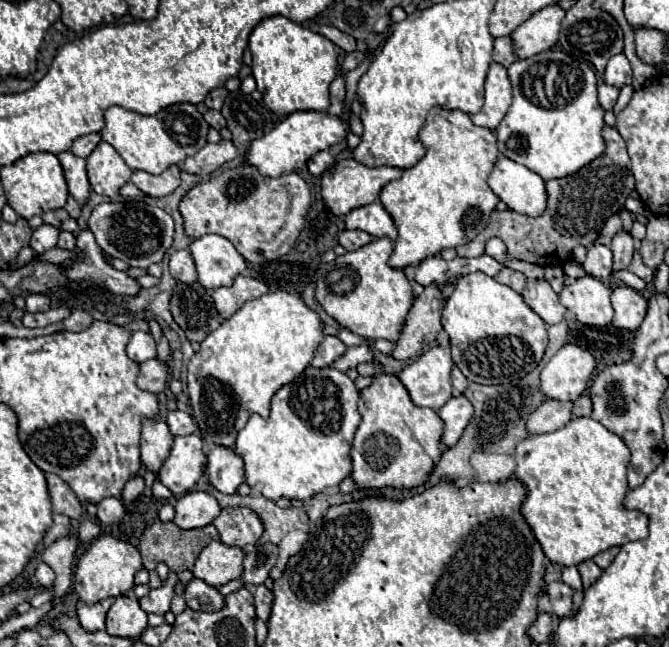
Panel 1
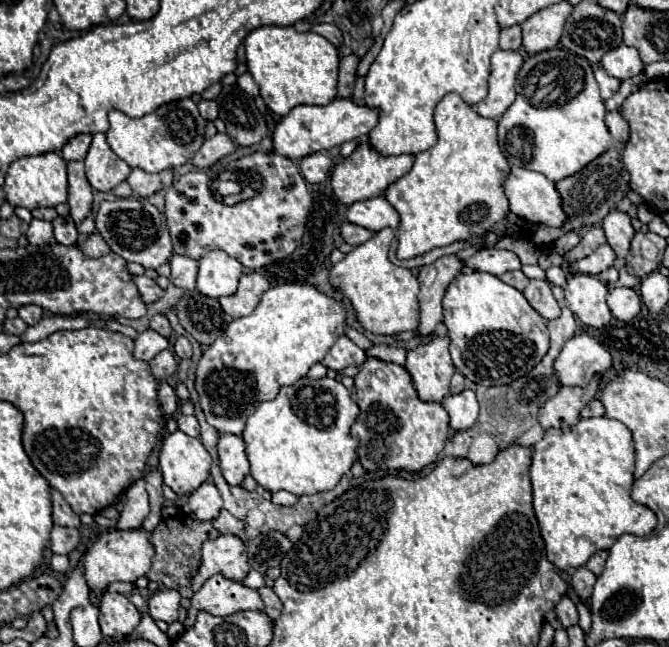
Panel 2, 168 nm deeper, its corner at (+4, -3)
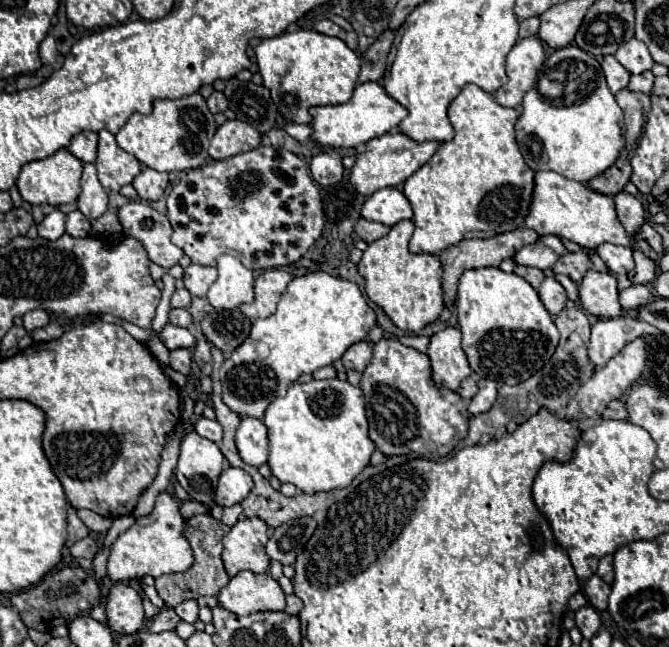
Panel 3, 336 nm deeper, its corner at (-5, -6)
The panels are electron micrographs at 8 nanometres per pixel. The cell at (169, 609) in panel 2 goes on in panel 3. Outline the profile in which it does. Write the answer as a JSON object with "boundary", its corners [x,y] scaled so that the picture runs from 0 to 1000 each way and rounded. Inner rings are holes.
{"boundary":[[[277,927],[268,937],[262,937],[259,943],[265,946],[265,952],[274,961],[283,961],[283,964],[291,964],[294,961],[294,930],[291,927]]]}

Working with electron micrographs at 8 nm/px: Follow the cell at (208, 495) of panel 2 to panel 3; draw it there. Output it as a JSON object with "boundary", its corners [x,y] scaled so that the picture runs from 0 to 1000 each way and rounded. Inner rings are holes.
{"boundary":[[[339,720],[327,736],[327,751],[321,760],[324,782],[348,782],[357,779],[375,757],[378,745],[366,726]]]}

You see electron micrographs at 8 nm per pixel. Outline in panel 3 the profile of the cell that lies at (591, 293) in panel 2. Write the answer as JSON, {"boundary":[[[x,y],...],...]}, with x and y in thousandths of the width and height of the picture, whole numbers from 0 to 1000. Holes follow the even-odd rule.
{"boundary":[[[880,417],[865,439],[865,464],[868,473],[895,495],[922,491],[931,485],[922,457],[922,433],[913,423]]]}

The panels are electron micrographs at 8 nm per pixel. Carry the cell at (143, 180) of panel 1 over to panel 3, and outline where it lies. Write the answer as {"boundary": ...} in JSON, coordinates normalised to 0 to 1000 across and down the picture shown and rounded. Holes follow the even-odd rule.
{"boundary":[[[214,260],[211,269],[199,278],[199,287],[208,300],[211,309],[226,312],[226,309],[238,309],[247,300],[247,291],[253,284],[253,275],[247,266],[235,266],[229,260]]]}

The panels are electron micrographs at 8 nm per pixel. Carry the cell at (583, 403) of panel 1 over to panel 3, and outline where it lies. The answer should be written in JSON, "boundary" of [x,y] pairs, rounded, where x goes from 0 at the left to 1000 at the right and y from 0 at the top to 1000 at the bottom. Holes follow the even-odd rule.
{"boundary":[[[916,618],[904,637],[898,640],[898,646],[916,646],[916,649],[937,649],[937,634],[934,624],[928,618]]]}

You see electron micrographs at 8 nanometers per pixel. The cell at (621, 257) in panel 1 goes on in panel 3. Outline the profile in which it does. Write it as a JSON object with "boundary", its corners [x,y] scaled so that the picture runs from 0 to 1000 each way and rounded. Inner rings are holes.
{"boundary":[[[937,297],[922,300],[919,321],[922,321],[922,337],[928,340],[928,346],[934,346],[934,359],[940,359],[940,365],[946,365],[946,359],[952,359],[958,346],[964,346],[964,325],[949,303]]]}

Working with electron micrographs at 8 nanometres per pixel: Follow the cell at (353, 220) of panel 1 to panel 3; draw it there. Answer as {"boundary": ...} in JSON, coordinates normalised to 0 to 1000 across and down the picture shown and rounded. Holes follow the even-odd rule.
{"boundary":[[[572,291],[546,309],[540,334],[546,340],[570,343],[575,349],[590,349],[599,340],[617,337],[617,325],[596,291]]]}

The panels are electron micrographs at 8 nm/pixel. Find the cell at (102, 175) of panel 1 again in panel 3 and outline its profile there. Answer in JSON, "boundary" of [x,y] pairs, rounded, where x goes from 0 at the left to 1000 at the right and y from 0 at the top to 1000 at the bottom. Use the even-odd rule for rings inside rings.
{"boundary":[[[151,201],[142,260],[148,266],[148,281],[154,284],[154,291],[178,297],[181,287],[196,284],[199,275],[211,266],[211,250],[181,232],[163,201]]]}

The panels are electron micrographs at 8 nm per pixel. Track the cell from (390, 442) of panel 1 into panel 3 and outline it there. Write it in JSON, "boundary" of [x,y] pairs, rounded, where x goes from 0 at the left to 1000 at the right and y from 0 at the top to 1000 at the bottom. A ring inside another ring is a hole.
{"boundary":[[[567,526],[537,597],[546,609],[552,677],[578,708],[620,702],[656,711],[674,702],[698,674],[698,621],[683,606],[644,590],[641,553],[626,541],[608,538],[593,526]]]}

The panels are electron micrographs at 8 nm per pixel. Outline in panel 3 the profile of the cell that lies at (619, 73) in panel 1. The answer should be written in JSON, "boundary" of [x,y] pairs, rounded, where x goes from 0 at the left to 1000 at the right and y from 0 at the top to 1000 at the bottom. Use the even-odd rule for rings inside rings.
{"boundary":[[[943,59],[940,65],[934,65],[922,80],[919,80],[922,96],[940,111],[940,114],[958,114],[964,108],[976,105],[976,90],[967,77],[967,71],[961,65],[955,65],[952,59]]]}

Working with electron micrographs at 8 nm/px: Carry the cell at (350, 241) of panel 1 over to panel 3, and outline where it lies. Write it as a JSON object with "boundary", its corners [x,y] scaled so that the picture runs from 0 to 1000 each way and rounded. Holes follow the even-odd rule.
{"boundary":[[[537,337],[534,346],[531,346],[531,359],[534,359],[534,365],[537,365],[543,374],[555,377],[555,374],[572,368],[572,365],[581,359],[581,349],[564,346],[564,343],[549,343],[549,340]]]}

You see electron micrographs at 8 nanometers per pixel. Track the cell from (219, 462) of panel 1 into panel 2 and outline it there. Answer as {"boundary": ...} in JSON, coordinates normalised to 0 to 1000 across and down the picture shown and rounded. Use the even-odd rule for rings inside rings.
{"boundary":[[[335,669],[326,679],[326,703],[335,740],[344,750],[359,750],[368,731],[374,728],[374,716],[368,706],[368,688],[362,672]]]}

